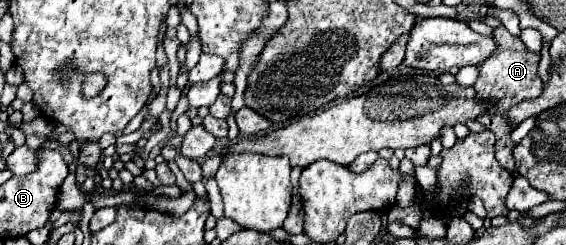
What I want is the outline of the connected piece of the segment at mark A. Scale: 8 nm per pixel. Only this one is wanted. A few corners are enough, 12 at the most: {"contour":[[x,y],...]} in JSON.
{"contour":[[502,25],[496,51],[472,85],[480,101],[508,109],[538,97],[540,55]]}

